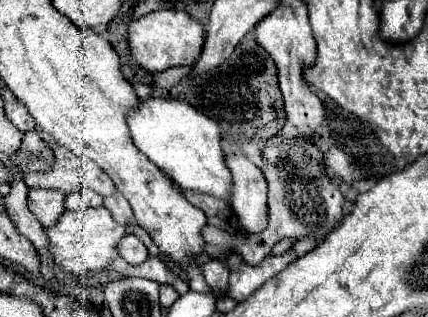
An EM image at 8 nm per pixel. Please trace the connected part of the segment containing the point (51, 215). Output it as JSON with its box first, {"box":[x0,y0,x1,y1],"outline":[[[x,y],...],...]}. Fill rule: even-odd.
{"box":[28,190,64,228],"outline":[[[30,190],[28,208],[44,228],[50,228],[64,214],[64,194],[58,190]]]}

